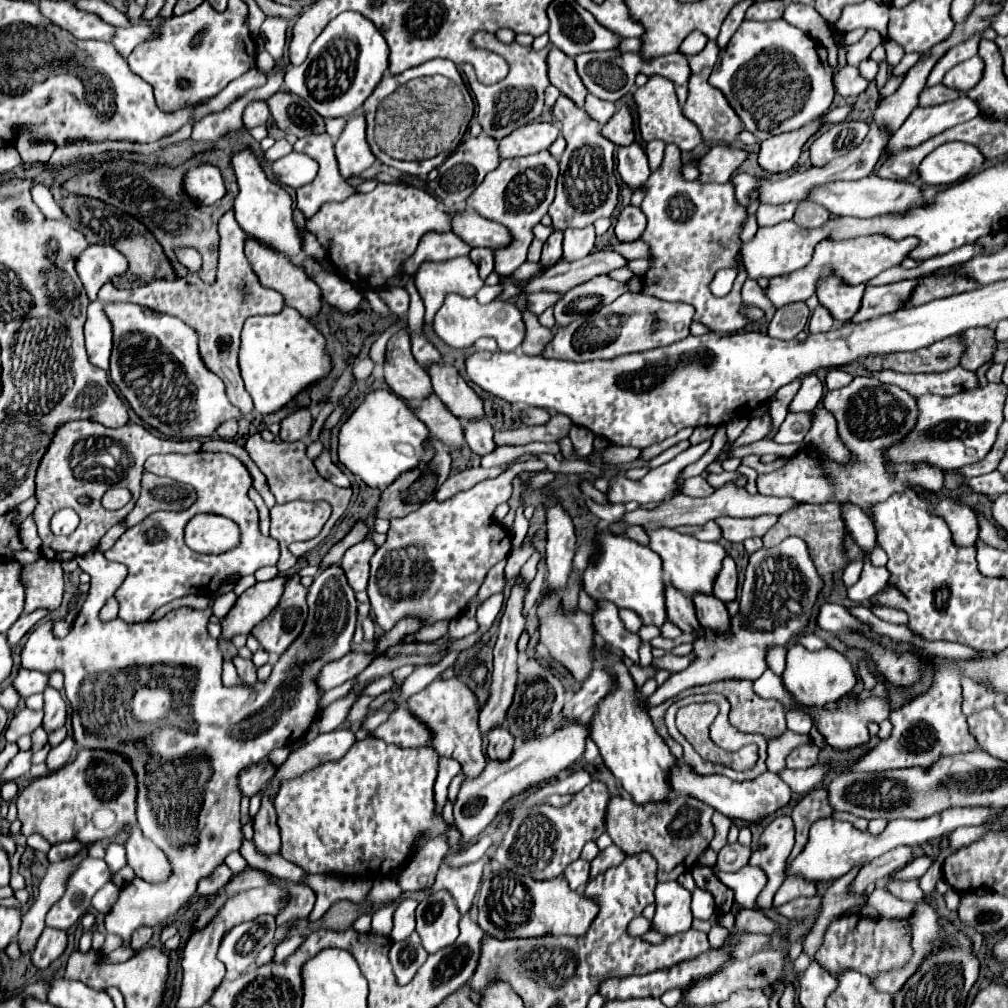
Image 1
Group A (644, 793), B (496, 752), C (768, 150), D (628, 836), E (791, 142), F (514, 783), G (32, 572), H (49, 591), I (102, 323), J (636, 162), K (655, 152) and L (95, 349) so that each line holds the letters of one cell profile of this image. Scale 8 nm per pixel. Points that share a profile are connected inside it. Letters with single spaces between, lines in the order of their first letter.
A
B
C E
D
F
G H
I L
J
K

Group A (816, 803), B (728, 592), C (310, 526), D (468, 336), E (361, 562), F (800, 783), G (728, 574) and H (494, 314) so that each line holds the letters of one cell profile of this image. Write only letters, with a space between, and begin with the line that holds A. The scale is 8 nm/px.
A
B G
C
D H
E
F

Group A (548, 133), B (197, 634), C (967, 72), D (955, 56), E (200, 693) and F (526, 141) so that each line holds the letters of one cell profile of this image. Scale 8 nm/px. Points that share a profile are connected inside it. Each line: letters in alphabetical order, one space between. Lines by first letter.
A F
B E
C
D

